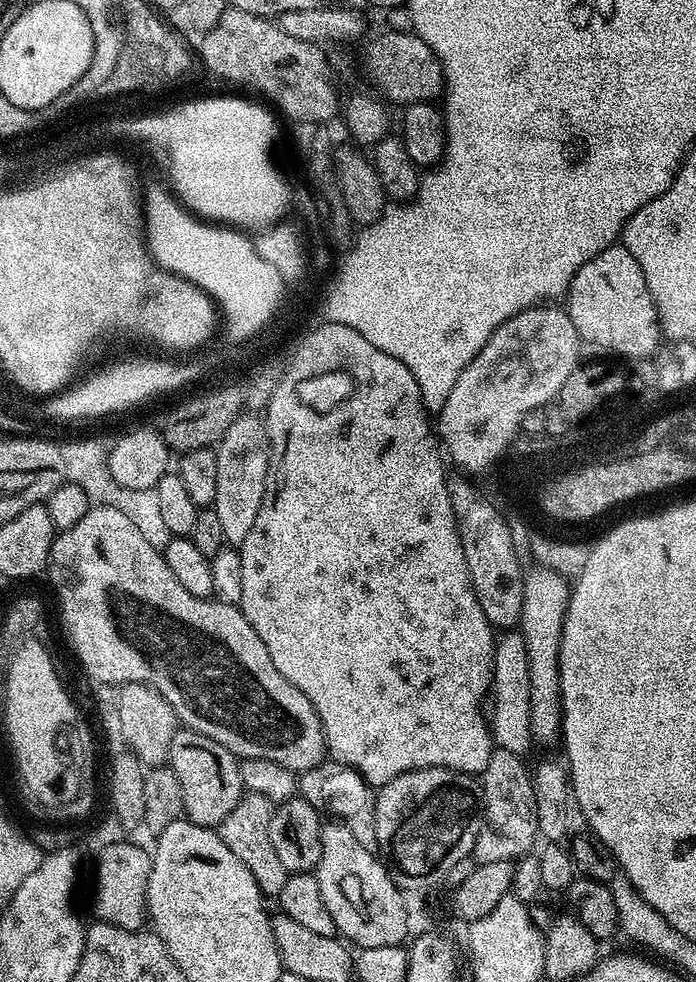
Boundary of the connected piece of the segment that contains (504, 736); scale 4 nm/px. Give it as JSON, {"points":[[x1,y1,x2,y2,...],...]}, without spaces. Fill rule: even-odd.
{"points":[[506,630,495,641,490,689,490,700,494,702,492,712,490,710,492,741,497,749,522,756,534,738,530,714,529,658,526,654,525,640,518,630]]}

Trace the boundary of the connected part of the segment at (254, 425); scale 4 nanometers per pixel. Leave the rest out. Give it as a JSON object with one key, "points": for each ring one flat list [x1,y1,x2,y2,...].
{"points":[[242,414,231,424,215,449,217,489,210,506,221,522,225,543,231,547,240,547,254,526,268,478,270,448,265,421,256,414]]}

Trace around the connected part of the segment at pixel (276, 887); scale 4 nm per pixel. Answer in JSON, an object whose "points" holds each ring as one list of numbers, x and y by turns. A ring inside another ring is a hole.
{"points":[[245,791,238,806,234,806,234,810,230,810,230,814,226,814,226,818,222,818,218,825,218,834,222,842,226,842,230,854,234,854,234,858,238,858,238,862,242,862,242,866,246,866,250,874,254,874,261,892,268,898,279,897,282,886,290,875,286,866,282,866,278,859,278,853,274,851,274,842,270,842,270,818,273,807,270,798]]}

